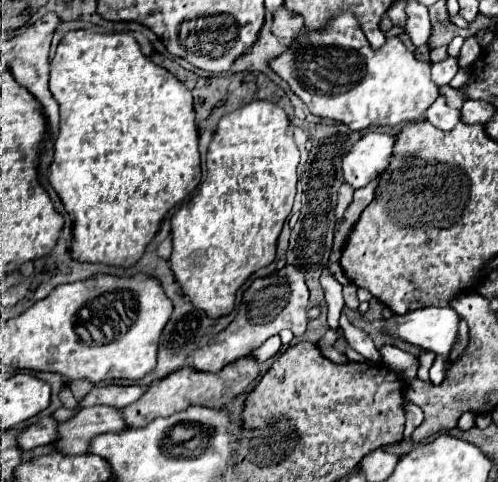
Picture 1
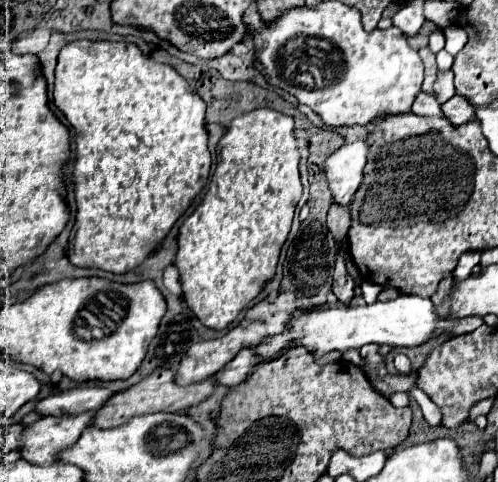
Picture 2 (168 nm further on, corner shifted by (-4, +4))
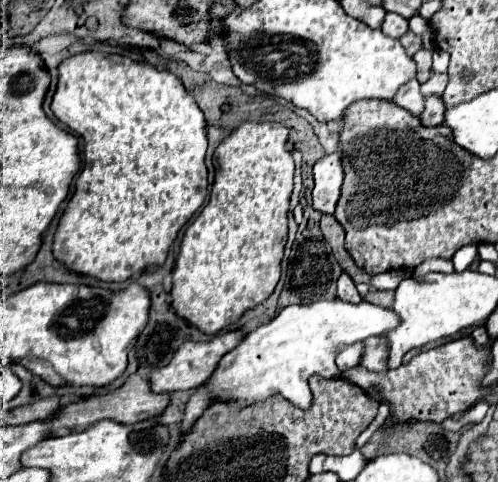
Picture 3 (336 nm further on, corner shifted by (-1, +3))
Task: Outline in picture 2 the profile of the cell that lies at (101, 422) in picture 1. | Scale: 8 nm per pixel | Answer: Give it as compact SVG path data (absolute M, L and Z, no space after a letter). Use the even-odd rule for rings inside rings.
M85 412L79 416L43 416L25 430L25 442L21 442L21 458L29 464L49 466L55 464L55 454L63 448L73 446L81 432L91 426L95 412Z

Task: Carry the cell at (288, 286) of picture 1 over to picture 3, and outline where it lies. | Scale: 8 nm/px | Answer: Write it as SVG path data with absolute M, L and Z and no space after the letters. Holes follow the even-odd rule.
M234 329L234 331L222 333L222 335L214 337L212 341L206 341L206 343L196 343L196 341L182 343L182 347L174 353L174 359L166 367L162 367L162 369L154 371L154 375L150 375L150 387L152 387L152 391L154 393L172 393L172 391L196 389L196 387L204 385L212 377L218 361L228 351L232 351L234 347L238 347L238 343L244 339L244 335L246 333L242 329Z

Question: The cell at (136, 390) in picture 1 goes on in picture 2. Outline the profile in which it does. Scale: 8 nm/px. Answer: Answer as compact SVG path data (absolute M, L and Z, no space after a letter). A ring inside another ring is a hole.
M81 386L65 392L55 392L45 400L39 400L35 412L41 416L77 416L85 410L99 410L109 398L109 390L103 386Z

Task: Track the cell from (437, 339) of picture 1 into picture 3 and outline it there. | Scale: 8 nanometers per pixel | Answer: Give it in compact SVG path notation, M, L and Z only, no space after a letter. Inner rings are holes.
M320 299L310 305L288 305L270 323L248 333L244 341L218 363L208 381L216 399L236 399L248 405L266 399L274 393L284 395L294 407L308 411L312 393L308 387L310 375L340 375L334 371L334 359L342 347L350 347L374 335L384 335L402 323L394 309L362 301L358 305L340 299Z

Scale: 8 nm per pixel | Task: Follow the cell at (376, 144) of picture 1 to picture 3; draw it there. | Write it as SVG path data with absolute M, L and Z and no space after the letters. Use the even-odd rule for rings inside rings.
M342 151L324 155L320 161L316 161L314 163L314 191L312 191L314 209L332 215L340 199L342 181L344 181Z

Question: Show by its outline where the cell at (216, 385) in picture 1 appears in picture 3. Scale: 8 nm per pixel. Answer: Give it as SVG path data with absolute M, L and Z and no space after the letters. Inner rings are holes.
M130 375L126 379L126 383L116 391L110 391L106 395L86 397L86 399L80 399L78 403L66 405L62 409L62 415L54 415L54 437L74 433L74 431L84 431L84 429L88 429L90 425L94 425L94 423L98 423L102 419L132 425L132 423L138 423L138 421L144 421L144 419L158 417L168 407L168 403L170 403L168 393L154 393L150 389L148 379L144 379L140 375Z

